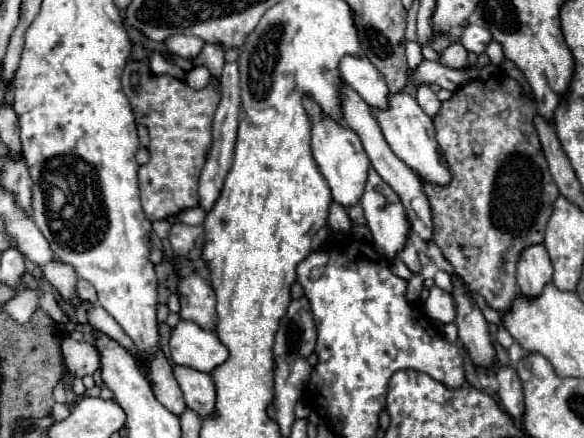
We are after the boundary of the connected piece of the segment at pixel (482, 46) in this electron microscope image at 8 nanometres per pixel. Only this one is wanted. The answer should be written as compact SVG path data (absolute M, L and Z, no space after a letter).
M466 25L462 35L460 35L460 43L464 45L464 49L472 51L476 55L484 53L490 41L492 41L490 31L486 27L480 27L480 25Z

